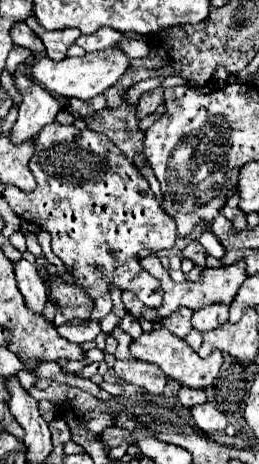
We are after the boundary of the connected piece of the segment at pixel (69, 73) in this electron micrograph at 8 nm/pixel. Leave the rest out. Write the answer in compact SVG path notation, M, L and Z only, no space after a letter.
M117 46L99 50L93 54L85 54L81 58L65 58L61 62L55 62L45 56L31 68L31 76L35 82L39 82L51 94L61 94L65 98L89 100L93 96L103 94L109 86L113 86L119 80L119 76L123 76L123 72L129 68L129 60L131 58Z

